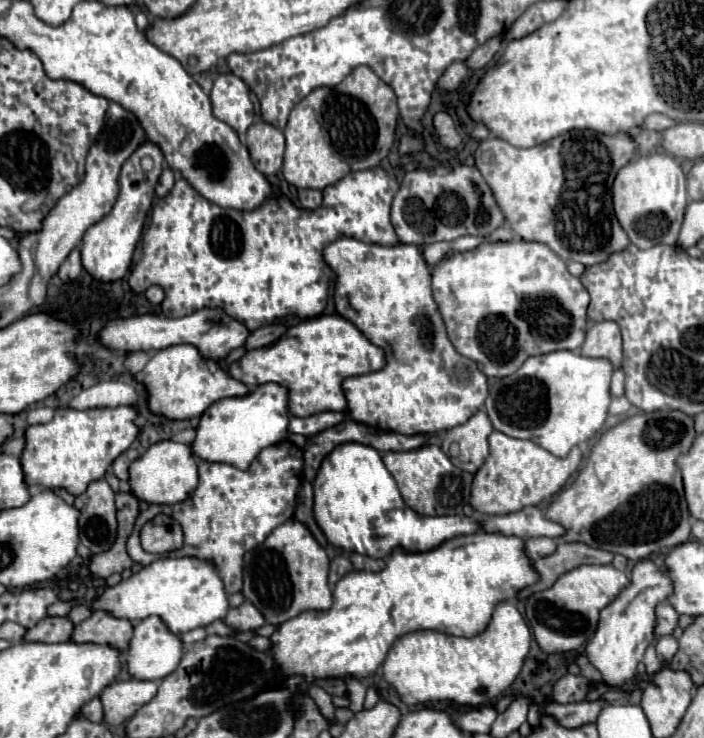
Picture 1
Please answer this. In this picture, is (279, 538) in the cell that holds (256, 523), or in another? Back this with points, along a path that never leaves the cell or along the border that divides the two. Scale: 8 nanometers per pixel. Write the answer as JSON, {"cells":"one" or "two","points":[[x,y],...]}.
{"cells":"two","points":[[243,580],[244,555],[248,551],[255,549],[259,544],[262,544],[276,527],[282,526],[282,523],[290,522],[290,519],[294,518]]}

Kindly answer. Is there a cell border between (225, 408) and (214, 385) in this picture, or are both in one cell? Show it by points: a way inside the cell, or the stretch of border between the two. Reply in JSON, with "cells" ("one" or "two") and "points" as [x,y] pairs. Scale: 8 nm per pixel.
{"cells":"two","points":[[197,420],[212,403],[220,399],[247,395],[249,390]]}

